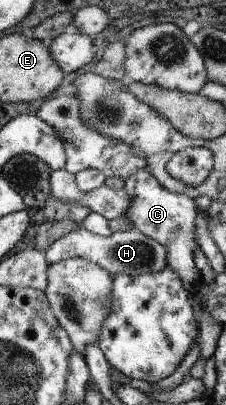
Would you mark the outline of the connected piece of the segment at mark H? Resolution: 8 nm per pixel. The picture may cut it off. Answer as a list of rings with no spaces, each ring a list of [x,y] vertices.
[[[82,224],[78,229],[57,239],[46,250],[48,264],[75,257],[87,259],[108,270],[112,275],[142,275],[162,271],[166,267],[166,248],[137,229],[111,233],[108,237],[93,234]]]

